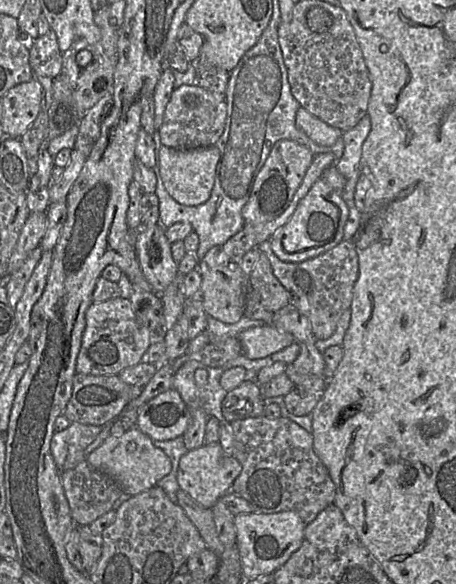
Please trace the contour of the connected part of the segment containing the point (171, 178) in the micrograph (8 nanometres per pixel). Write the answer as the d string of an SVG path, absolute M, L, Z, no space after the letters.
M162 145L160 148L160 175L170 196L179 204L197 206L206 202L212 192L220 151L215 146L179 150Z

